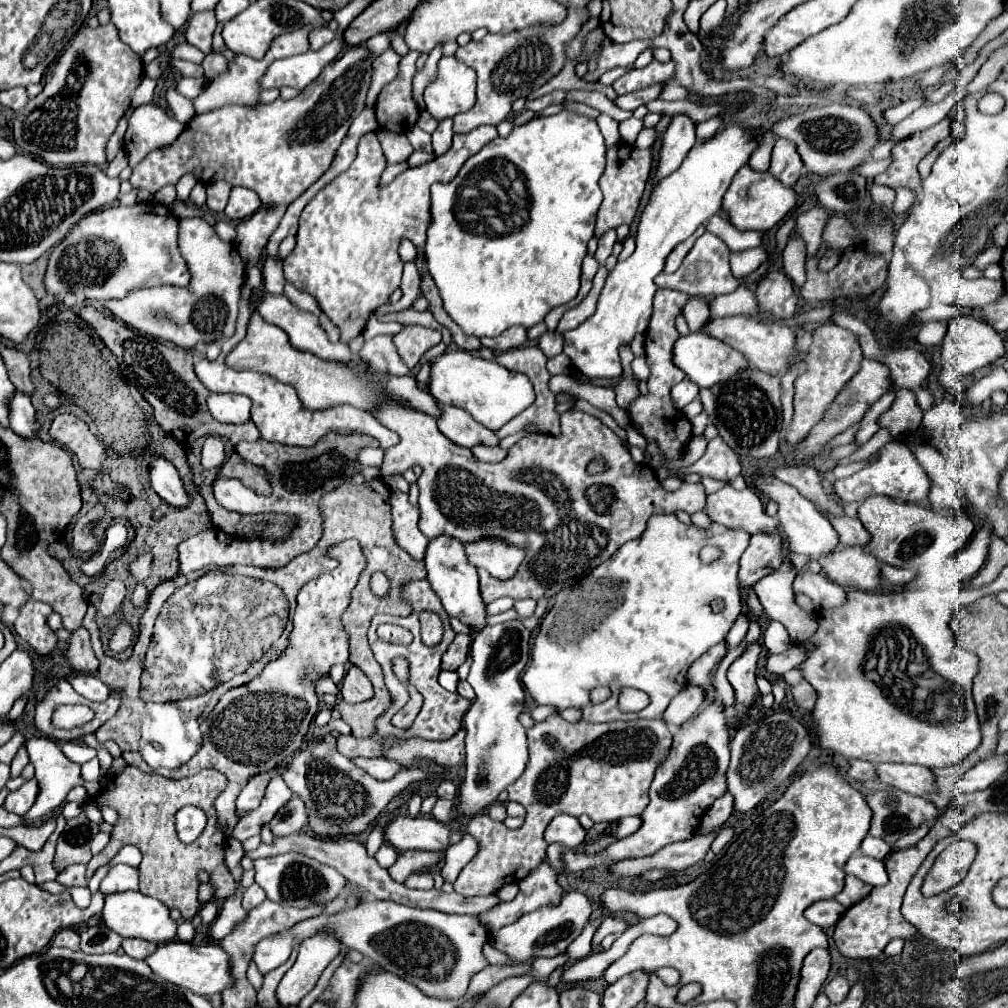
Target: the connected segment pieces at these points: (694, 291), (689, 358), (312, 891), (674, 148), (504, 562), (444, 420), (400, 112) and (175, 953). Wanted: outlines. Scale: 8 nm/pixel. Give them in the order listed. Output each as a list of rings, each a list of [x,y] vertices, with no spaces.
[[[705,233],[695,241],[693,249],[683,259],[681,267],[671,275],[659,273],[655,279],[655,285],[665,289],[677,289],[689,295],[723,295],[723,293],[733,293],[739,287],[739,281],[731,275],[729,247],[725,245],[725,241],[713,233]]]
[[[697,331],[697,333],[689,333],[687,337],[679,337],[675,343],[675,349],[673,349],[673,363],[687,375],[687,379],[697,383],[699,387],[713,387],[715,383],[727,381],[729,377],[737,375],[739,371],[749,369],[749,361],[745,359],[745,355],[741,351],[707,335],[705,331]]]
[[[285,853],[257,859],[255,883],[267,893],[267,899],[291,907],[307,907],[309,903],[325,905],[337,895],[341,895],[345,887],[345,879],[337,871],[333,871],[333,867],[325,867],[323,863],[317,863],[315,859],[301,853]]]
[[[673,115],[665,135],[663,135],[663,147],[661,147],[661,159],[659,159],[659,169],[655,175],[655,183],[673,173],[689,149],[695,145],[695,123],[687,115]]]
[[[495,539],[467,543],[465,553],[469,557],[469,563],[487,569],[497,579],[513,577],[523,559],[523,551],[519,551],[519,547],[507,547]]]
[[[443,407],[443,413],[441,413],[441,419],[437,419],[437,425],[441,427],[441,433],[447,439],[451,439],[461,447],[471,449],[479,445],[479,443],[473,443],[475,439],[483,441],[483,445],[487,447],[499,445],[499,439],[493,431],[477,423],[465,409],[459,409],[459,407]]]
[[[409,51],[399,63],[399,75],[393,81],[389,81],[379,93],[375,105],[379,127],[411,129],[415,125],[419,109],[411,97],[411,79],[417,73],[417,57],[417,51]]]
[[[181,941],[163,943],[147,959],[147,963],[149,967],[153,967],[153,971],[157,971],[157,975],[161,975],[163,979],[169,979],[179,987],[191,989],[195,995],[209,997],[213,993],[221,993],[235,985],[235,979],[231,975],[229,955],[217,943],[209,943],[209,945],[193,945],[193,943],[181,943]]]

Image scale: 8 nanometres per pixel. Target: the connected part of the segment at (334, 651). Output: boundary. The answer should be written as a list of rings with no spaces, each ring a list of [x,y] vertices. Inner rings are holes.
[[[345,541],[345,543],[339,543],[337,547],[331,547],[329,549],[329,555],[331,557],[337,557],[339,561],[339,567],[321,575],[319,579],[315,581],[309,581],[307,585],[301,587],[299,595],[297,595],[297,607],[295,607],[295,615],[293,615],[293,631],[289,635],[289,647],[287,651],[281,655],[281,659],[277,661],[271,661],[263,673],[253,679],[251,683],[247,685],[241,685],[237,689],[231,689],[227,691],[221,701],[217,703],[217,707],[211,711],[209,719],[205,719],[205,723],[201,725],[201,731],[203,731],[203,747],[199,749],[199,753],[185,765],[181,765],[179,769],[173,769],[173,771],[167,771],[167,769],[155,769],[151,771],[149,765],[141,759],[141,755],[127,755],[127,763],[137,767],[139,771],[145,771],[145,773],[157,773],[161,777],[167,777],[167,779],[181,779],[181,777],[189,777],[189,775],[195,775],[197,771],[205,769],[205,767],[215,767],[219,769],[225,777],[227,777],[227,787],[221,791],[221,795],[215,799],[215,811],[217,811],[217,825],[221,827],[221,831],[225,831],[225,835],[231,835],[233,827],[237,825],[239,817],[233,815],[233,803],[239,795],[239,791],[247,785],[247,781],[257,775],[257,773],[263,773],[263,771],[271,771],[275,767],[279,767],[281,763],[285,763],[285,759],[289,755],[293,755],[295,751],[301,749],[303,741],[305,741],[305,735],[309,731],[309,723],[313,721],[313,717],[319,710],[319,698],[315,692],[315,681],[329,675],[331,667],[341,663],[345,665],[345,659],[349,655],[349,647],[347,647],[347,633],[343,631],[341,627],[341,613],[347,609],[349,605],[349,595],[351,595],[351,589],[357,585],[357,579],[359,579],[359,573],[363,571],[365,567],[365,557],[361,553],[361,547],[357,541]]]

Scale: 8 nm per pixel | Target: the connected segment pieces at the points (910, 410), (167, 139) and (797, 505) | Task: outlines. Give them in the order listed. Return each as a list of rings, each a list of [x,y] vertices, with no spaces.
[[[899,389],[893,405],[879,415],[877,423],[879,427],[889,429],[893,439],[901,439],[905,433],[911,433],[919,427],[921,417],[923,417],[923,411],[917,405],[915,395],[907,389]]]
[[[155,103],[141,105],[133,111],[129,127],[125,133],[125,151],[129,157],[129,167],[135,167],[147,153],[171,145],[185,125],[169,117],[165,109]]]
[[[769,473],[755,475],[755,485],[767,499],[773,499],[773,501],[779,503],[777,517],[779,517],[779,521],[783,525],[783,531],[785,531],[785,535],[789,539],[789,549],[793,553],[805,555],[809,559],[819,559],[819,557],[829,555],[829,553],[839,549],[839,535],[833,529],[833,525],[829,523],[829,519],[823,517],[809,499],[799,495],[799,491],[793,491],[793,487],[789,487],[787,483],[781,483],[777,477],[773,477]]]

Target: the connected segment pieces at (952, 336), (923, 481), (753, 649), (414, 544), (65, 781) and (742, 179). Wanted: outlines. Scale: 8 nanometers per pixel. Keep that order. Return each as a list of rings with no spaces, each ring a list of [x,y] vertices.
[[[955,315],[948,320],[947,332],[941,343],[941,359],[943,362],[959,369],[959,376],[971,375],[975,369],[981,369],[993,361],[997,361],[1005,353],[1003,337],[985,321],[979,321],[971,315]]]
[[[889,441],[877,451],[877,459],[867,463],[861,471],[853,473],[851,477],[845,479],[835,479],[833,483],[835,495],[843,503],[861,503],[869,495],[887,495],[893,499],[903,499],[903,501],[923,501],[929,495],[931,489],[931,479],[915,459],[915,455],[909,451],[909,447],[903,441]]]
[[[755,641],[745,647],[743,655],[737,657],[731,667],[727,669],[727,679],[735,689],[735,713],[745,713],[753,703],[755,697],[759,695],[757,685],[755,685],[755,665],[759,659],[759,653],[763,651],[761,643]]]
[[[391,491],[391,507],[393,507],[393,537],[399,547],[403,547],[413,559],[423,559],[429,539],[421,535],[417,529],[419,507],[409,503],[407,493]]]
[[[33,737],[33,739],[29,739],[29,761],[33,763],[33,767],[35,767],[35,779],[39,781],[39,797],[37,797],[37,801],[35,801],[35,805],[29,809],[29,813],[25,815],[25,819],[29,819],[29,827],[33,825],[33,821],[35,819],[39,819],[41,815],[45,815],[45,813],[49,813],[53,807],[57,807],[61,801],[65,801],[65,797],[67,797],[67,793],[69,793],[69,789],[73,789],[75,785],[85,785],[87,787],[87,791],[89,791],[89,795],[97,795],[99,791],[101,791],[101,785],[95,781],[95,783],[81,783],[81,767],[77,765],[77,763],[73,763],[73,761],[69,761],[65,755],[63,755],[63,751],[59,749],[59,745],[55,743],[55,741],[51,741],[49,737]]]
[[[745,165],[733,179],[731,187],[725,193],[723,209],[729,215],[731,225],[735,225],[741,231],[767,231],[775,227],[781,219],[785,219],[797,205],[797,195],[791,187],[785,187],[779,179],[775,179],[771,173],[757,173],[749,165]]]

